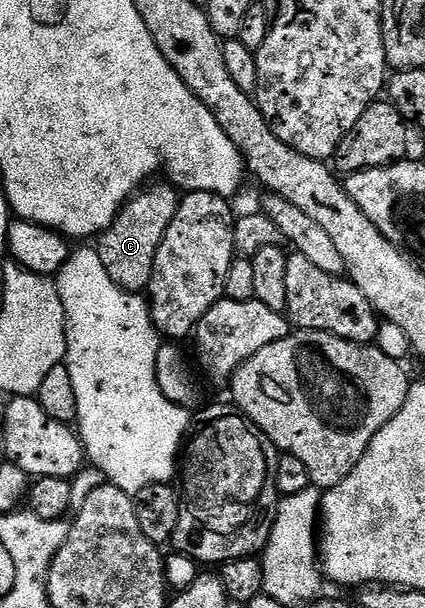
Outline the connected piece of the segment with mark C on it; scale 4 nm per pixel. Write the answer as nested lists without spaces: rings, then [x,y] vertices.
[[[158,183],[147,184],[135,193],[123,205],[118,218],[96,238],[98,254],[104,267],[108,267],[108,275],[112,275],[112,283],[116,283],[128,293],[149,290],[152,267],[156,263],[156,251],[160,251],[160,243],[164,243],[164,235],[178,210],[179,190],[169,183],[154,184]]]

